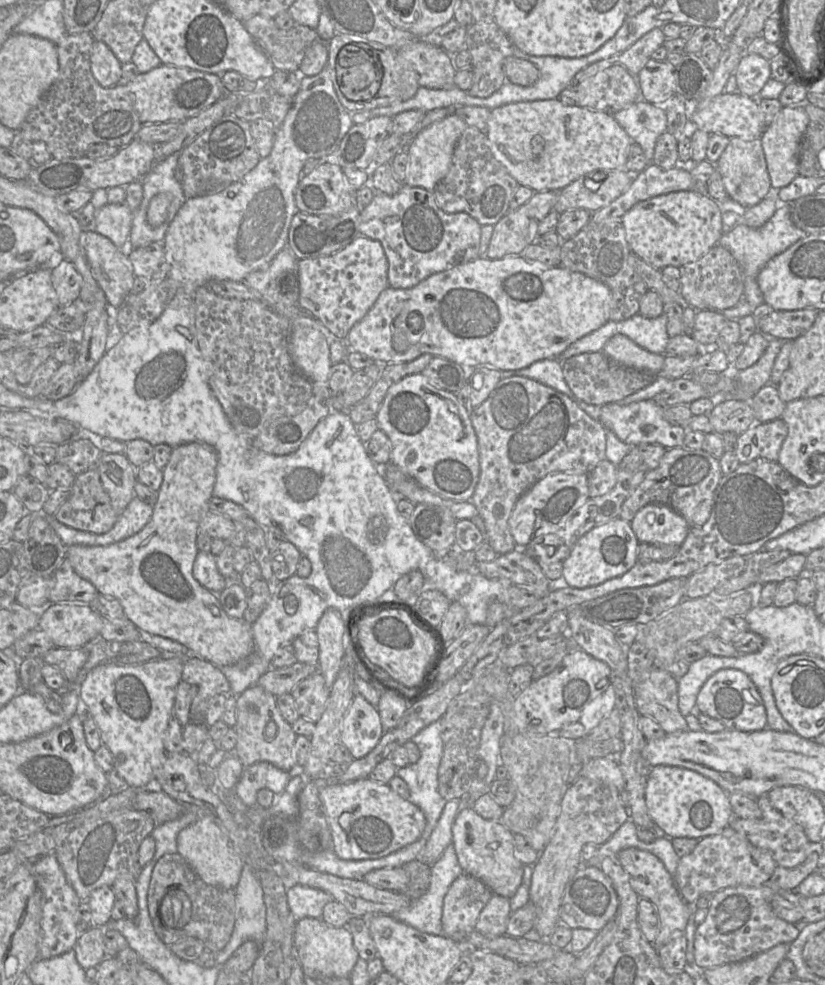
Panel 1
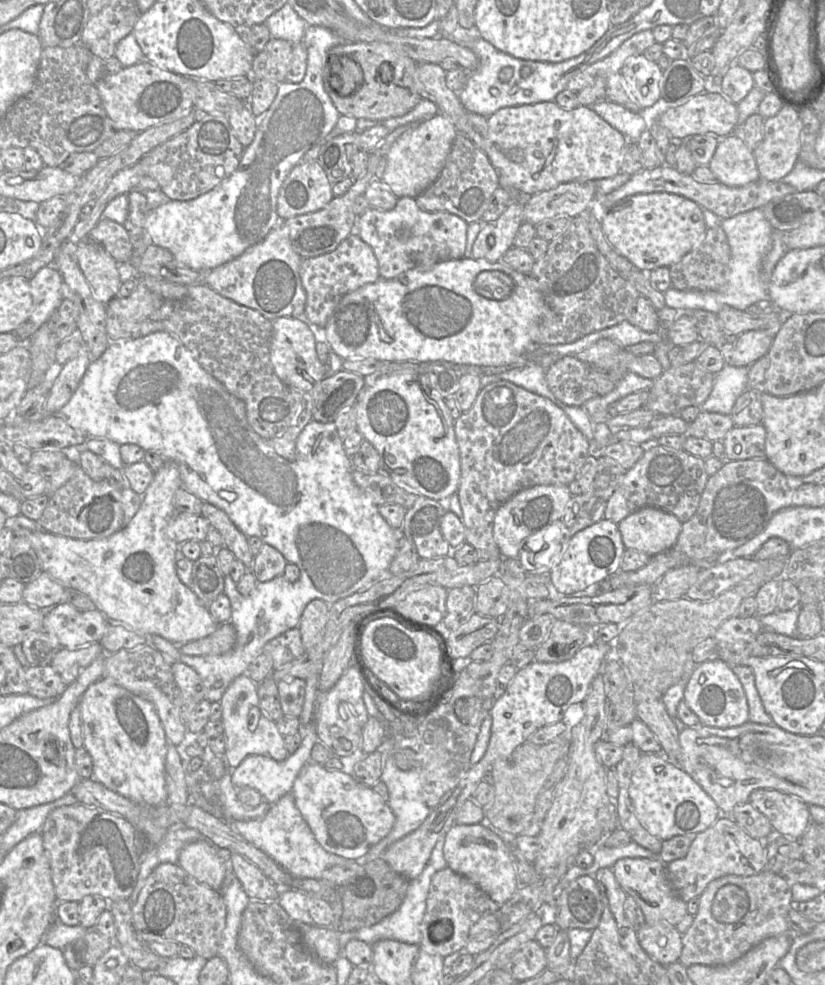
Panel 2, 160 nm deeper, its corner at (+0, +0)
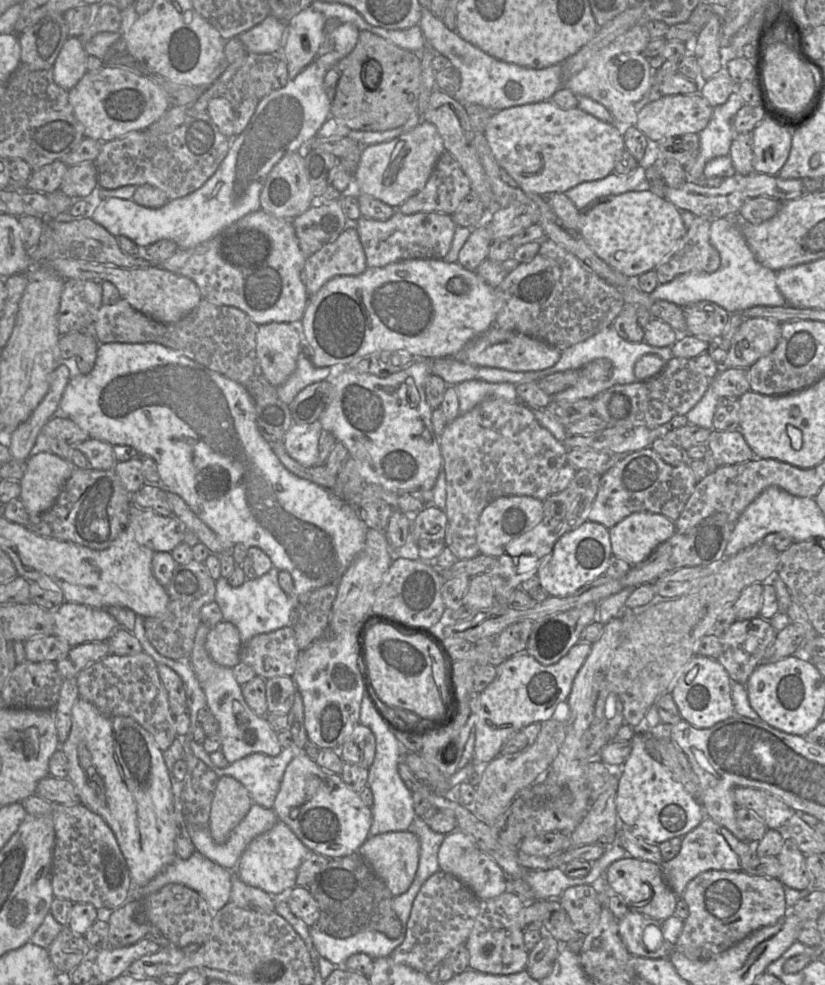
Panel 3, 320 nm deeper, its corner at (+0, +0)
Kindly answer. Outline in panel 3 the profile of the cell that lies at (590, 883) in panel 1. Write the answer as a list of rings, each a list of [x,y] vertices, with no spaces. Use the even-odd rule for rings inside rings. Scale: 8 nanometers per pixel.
[[[578,885],[566,889],[559,903],[569,916],[573,927],[586,936],[597,925],[601,912],[598,894],[591,885]]]

